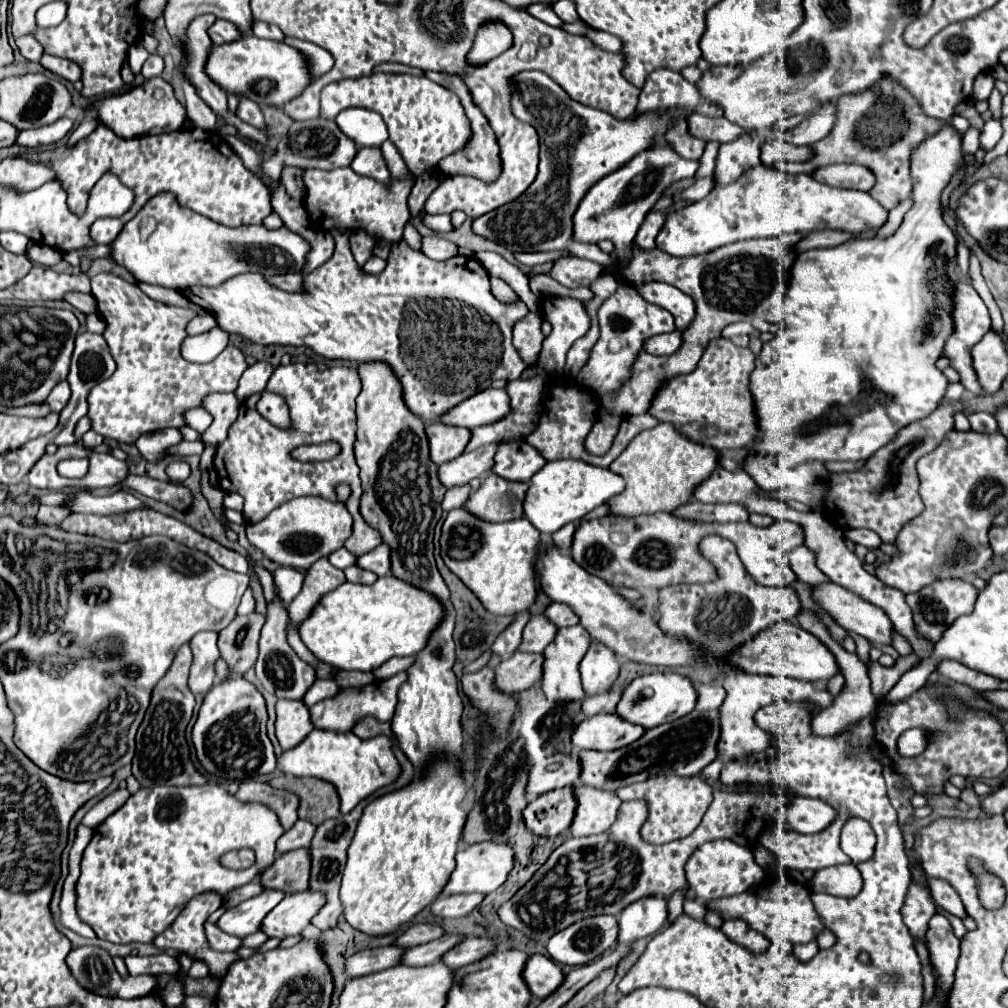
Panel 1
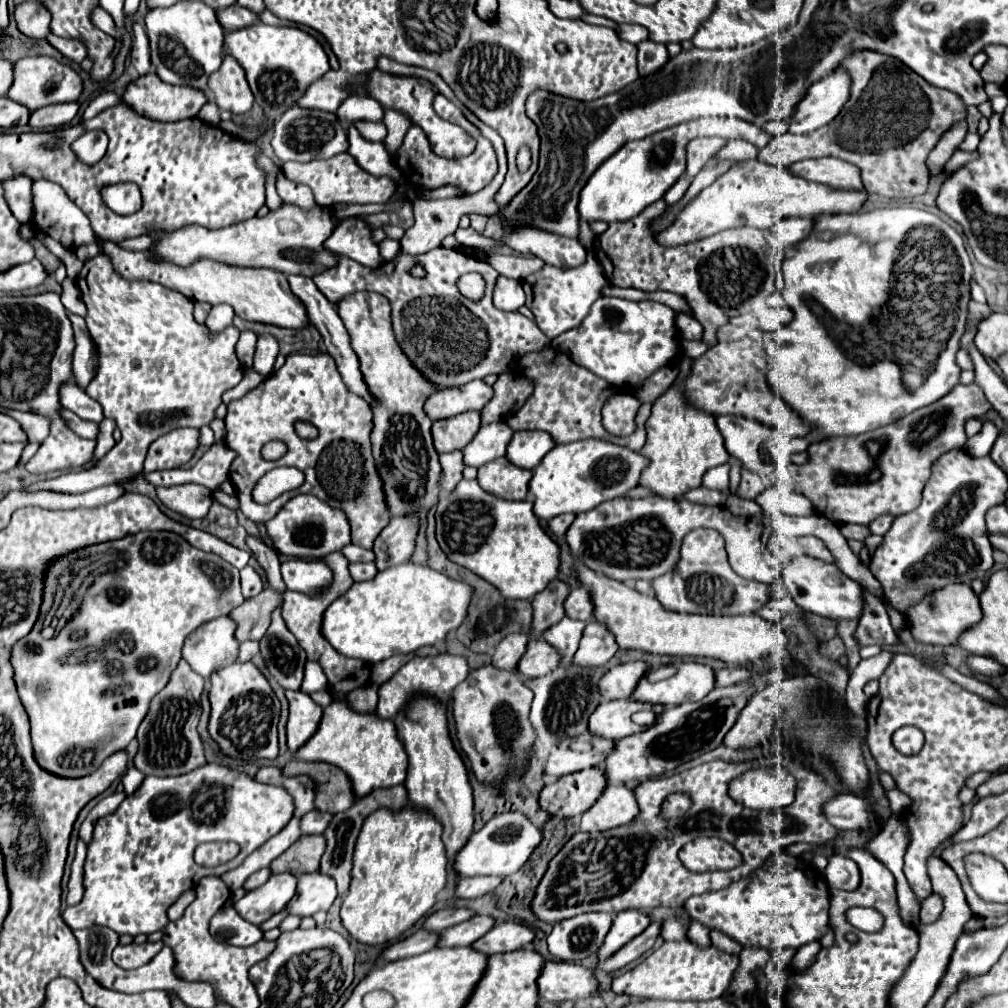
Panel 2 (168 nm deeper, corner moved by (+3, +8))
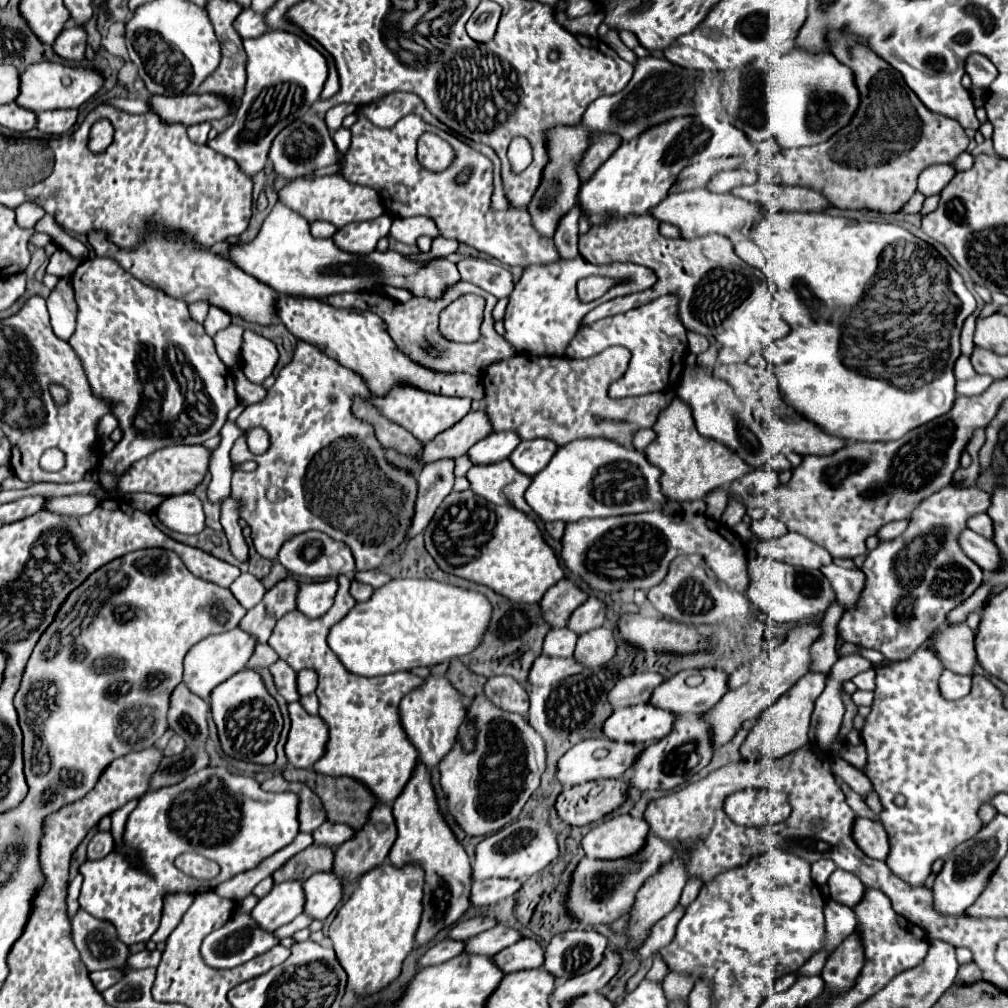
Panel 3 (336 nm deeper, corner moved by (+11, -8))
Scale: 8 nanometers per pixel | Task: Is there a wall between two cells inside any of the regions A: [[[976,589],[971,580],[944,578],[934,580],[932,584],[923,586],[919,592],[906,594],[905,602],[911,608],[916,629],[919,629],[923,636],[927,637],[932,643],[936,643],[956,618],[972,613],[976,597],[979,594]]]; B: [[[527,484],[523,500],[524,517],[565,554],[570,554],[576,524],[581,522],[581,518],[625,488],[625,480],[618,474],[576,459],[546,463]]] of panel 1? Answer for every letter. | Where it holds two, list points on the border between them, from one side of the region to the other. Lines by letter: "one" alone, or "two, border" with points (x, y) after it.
A: one
B: two, border (575, 524), (568, 522), (549, 537)

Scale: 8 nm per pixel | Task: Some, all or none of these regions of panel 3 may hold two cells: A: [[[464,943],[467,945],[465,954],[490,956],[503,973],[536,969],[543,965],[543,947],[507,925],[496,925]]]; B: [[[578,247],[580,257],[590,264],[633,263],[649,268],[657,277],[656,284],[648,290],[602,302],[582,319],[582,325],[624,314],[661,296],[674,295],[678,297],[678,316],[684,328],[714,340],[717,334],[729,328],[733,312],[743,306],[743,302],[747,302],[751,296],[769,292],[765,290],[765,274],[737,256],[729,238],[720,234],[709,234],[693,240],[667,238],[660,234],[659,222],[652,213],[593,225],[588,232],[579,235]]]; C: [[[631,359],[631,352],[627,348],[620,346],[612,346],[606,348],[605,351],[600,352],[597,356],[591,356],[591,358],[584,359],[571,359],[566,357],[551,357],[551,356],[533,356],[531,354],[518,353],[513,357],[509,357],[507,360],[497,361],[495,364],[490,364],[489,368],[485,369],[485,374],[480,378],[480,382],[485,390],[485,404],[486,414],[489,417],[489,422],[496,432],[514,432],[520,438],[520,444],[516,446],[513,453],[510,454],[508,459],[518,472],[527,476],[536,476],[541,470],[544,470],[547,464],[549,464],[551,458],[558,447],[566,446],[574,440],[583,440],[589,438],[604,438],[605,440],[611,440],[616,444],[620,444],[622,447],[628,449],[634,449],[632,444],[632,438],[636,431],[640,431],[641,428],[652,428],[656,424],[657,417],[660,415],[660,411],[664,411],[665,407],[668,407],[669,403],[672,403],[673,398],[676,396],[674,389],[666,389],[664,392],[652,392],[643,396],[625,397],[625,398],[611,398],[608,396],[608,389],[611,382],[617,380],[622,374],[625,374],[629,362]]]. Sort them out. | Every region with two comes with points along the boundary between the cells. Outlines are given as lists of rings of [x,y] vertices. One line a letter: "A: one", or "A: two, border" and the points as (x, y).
A: two, border (522, 937), (515, 943), (503, 947), (492, 957)
B: one
C: two, border (520, 441), (542, 437), (551, 440), (557, 447)

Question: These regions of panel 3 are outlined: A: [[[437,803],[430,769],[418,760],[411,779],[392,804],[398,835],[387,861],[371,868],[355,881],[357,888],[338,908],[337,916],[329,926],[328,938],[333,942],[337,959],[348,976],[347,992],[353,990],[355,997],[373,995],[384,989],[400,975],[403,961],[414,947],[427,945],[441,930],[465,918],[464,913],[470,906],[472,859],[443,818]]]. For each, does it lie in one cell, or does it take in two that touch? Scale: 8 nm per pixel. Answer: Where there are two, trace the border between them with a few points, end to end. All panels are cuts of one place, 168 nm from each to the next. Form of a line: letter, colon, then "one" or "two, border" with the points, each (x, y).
A: two, border (387, 861), (398, 866), (415, 861), (423, 869), (422, 911), (415, 932), (417, 945)

